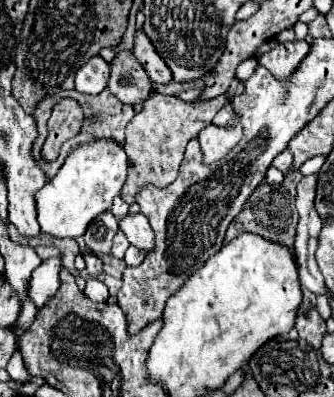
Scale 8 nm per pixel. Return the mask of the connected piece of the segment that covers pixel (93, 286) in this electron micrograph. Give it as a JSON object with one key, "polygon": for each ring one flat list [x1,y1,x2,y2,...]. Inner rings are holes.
{"polygon":[[90,278,86,281,84,293,90,300,97,303,106,302,109,297,107,286,95,278]]}

